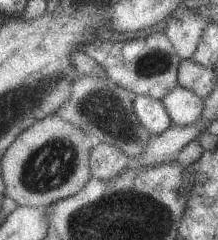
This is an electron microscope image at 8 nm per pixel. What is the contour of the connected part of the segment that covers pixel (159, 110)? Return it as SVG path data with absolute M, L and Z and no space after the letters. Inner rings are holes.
M135 95L133 106L139 122L148 129L150 133L160 134L171 127L166 107L162 105L162 100L148 97L148 95Z

